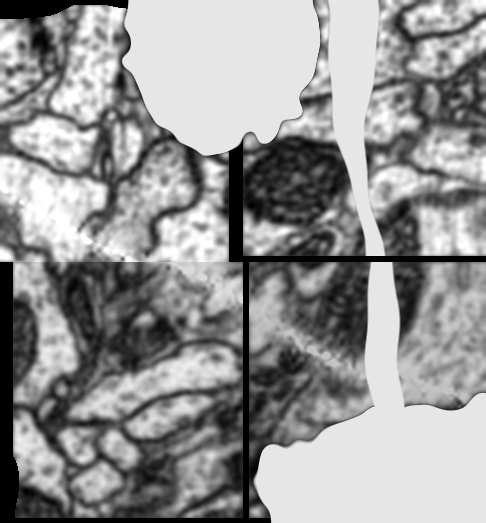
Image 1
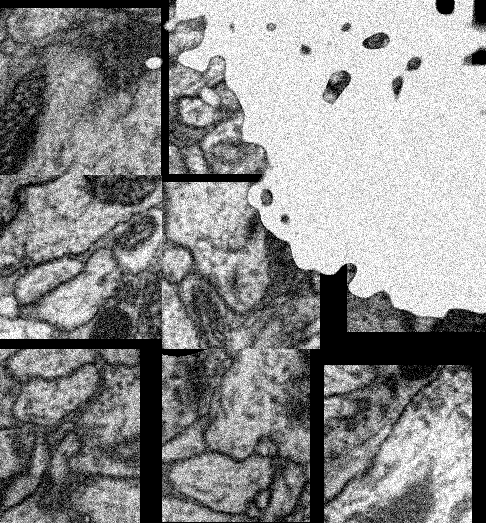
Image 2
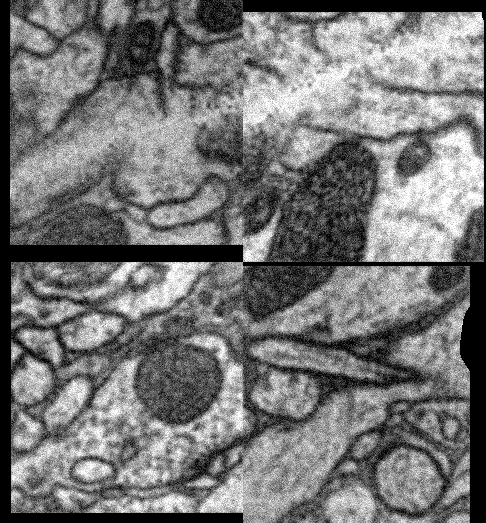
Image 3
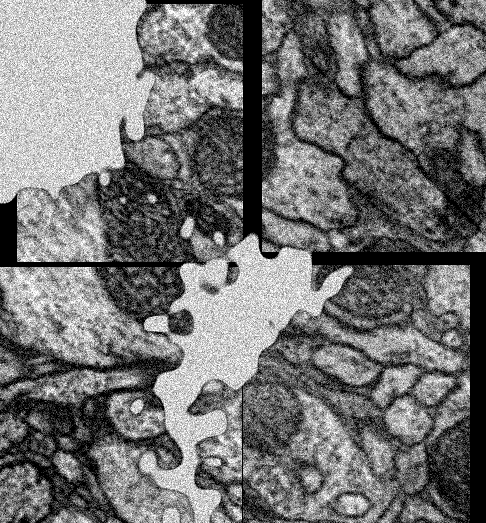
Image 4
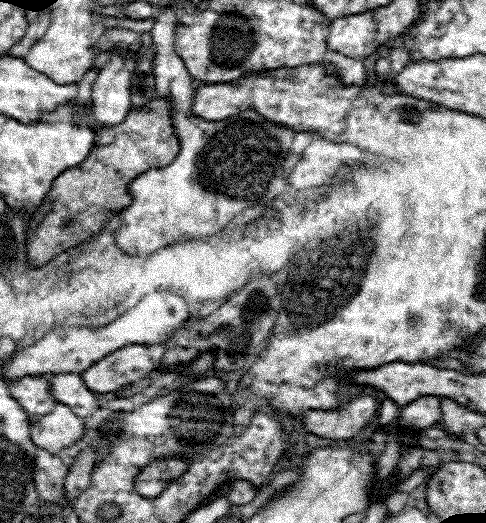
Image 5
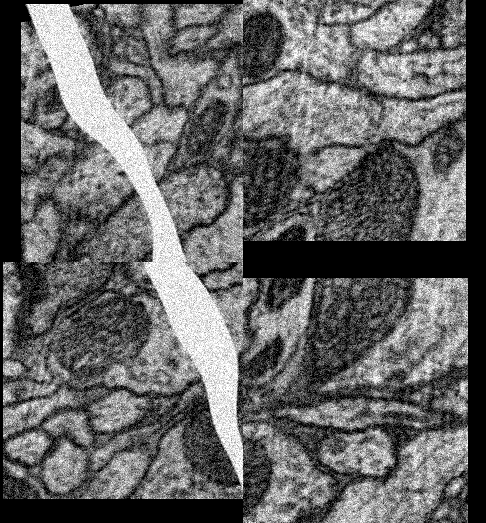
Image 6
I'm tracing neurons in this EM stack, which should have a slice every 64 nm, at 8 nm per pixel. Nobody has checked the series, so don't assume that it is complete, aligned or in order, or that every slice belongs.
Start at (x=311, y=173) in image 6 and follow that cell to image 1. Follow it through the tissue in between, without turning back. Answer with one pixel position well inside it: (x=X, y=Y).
(x=388, y=188)

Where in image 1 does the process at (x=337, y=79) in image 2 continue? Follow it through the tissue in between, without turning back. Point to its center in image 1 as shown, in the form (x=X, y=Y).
(x=45, y=415)

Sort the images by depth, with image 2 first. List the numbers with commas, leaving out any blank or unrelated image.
2, 1, 5, 4, 3, 6

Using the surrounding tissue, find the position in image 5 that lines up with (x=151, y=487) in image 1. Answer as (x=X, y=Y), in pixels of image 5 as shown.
(x=114, y=439)

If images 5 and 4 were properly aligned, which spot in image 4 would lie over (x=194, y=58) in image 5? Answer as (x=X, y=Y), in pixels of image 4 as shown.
(x=268, y=36)

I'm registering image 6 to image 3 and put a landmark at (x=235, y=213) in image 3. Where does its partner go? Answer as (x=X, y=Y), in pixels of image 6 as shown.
(x=266, y=308)

